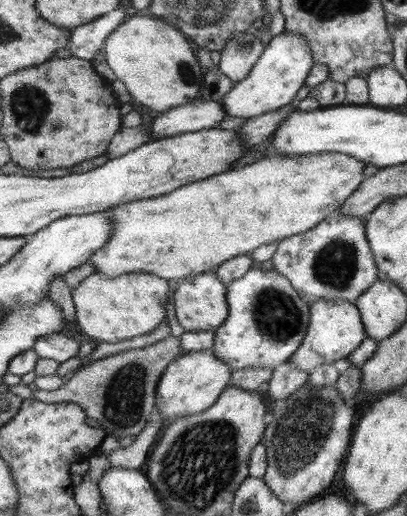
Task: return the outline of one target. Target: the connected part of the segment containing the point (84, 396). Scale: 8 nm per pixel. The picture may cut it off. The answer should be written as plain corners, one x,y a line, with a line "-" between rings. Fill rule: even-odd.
170,336
146,346
129,349
82,365
74,372
68,383
57,390
32,391
35,399
48,404
57,402
76,403
90,418
98,420
105,430
113,430
122,436
140,434
155,410
155,397
158,381
170,359
182,354
180,338

